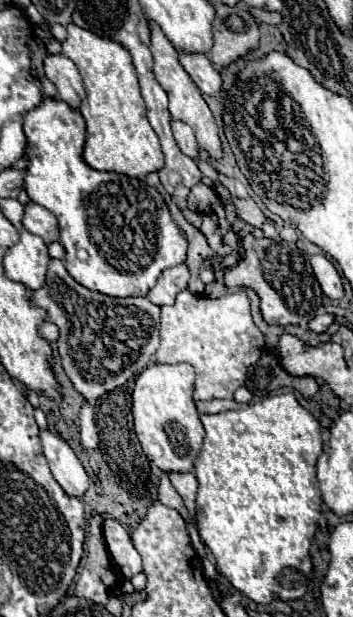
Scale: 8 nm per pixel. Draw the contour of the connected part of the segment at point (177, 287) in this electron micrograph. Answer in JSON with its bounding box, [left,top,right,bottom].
[148,263,190,307]

